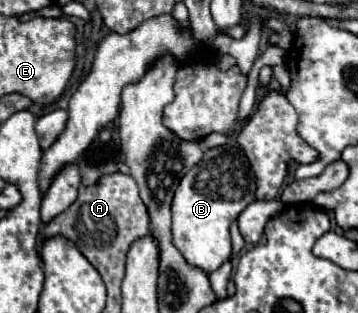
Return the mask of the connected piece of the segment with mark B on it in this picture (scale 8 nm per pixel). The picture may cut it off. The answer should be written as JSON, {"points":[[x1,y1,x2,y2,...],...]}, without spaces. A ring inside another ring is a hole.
{"points":[[236,145,214,147,194,165,180,181,172,199,172,243,182,253,188,265,214,273,232,255,232,243,228,227,250,205,254,197,256,181,250,161]]}

